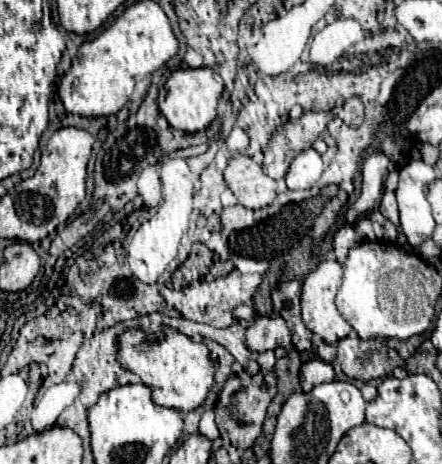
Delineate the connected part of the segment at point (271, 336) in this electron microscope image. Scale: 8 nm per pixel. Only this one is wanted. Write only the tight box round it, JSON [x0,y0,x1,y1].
[246,318,292,352]

